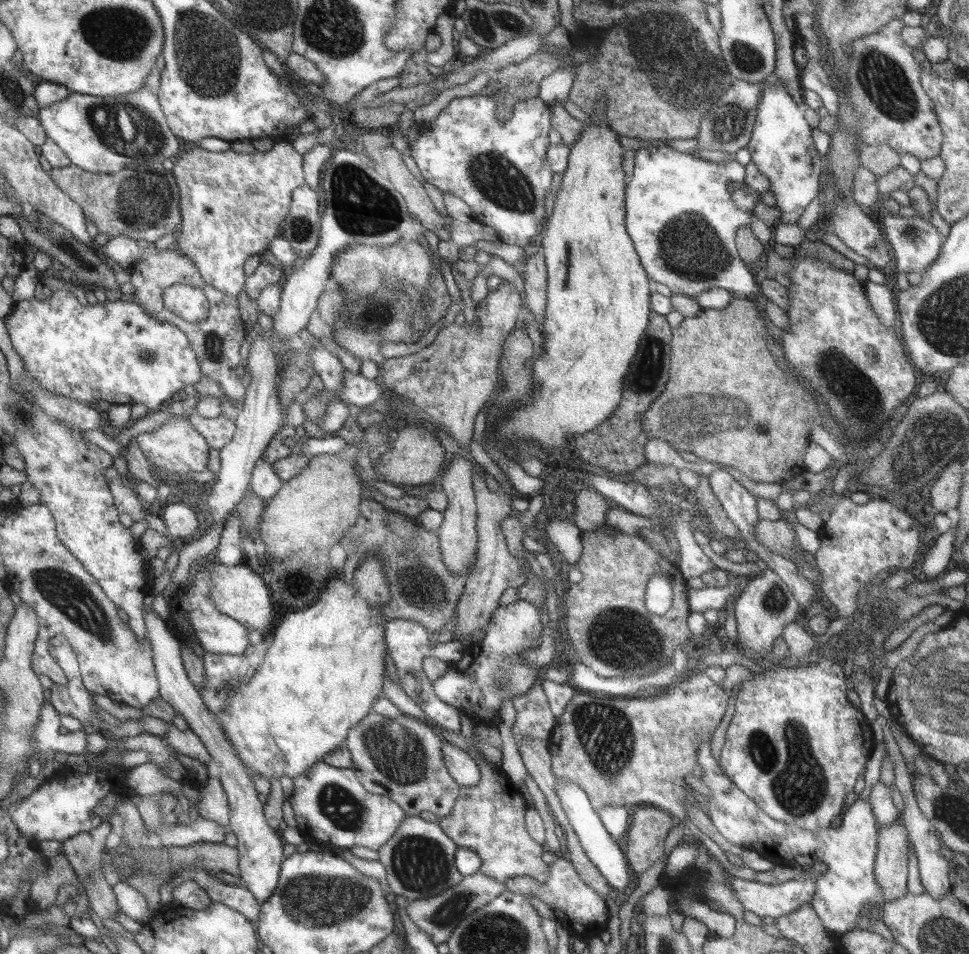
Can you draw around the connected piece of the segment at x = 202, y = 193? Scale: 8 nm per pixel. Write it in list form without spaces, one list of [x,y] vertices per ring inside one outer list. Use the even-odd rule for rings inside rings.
[[[278,140],[270,151],[256,150],[255,153],[250,154],[235,152],[233,149],[211,152],[198,145],[191,144],[186,151],[182,151],[182,154],[179,154],[179,157],[174,160],[172,173],[177,179],[177,185],[180,187],[181,191],[180,205],[182,209],[182,224],[181,229],[178,232],[179,237],[176,238],[177,249],[181,254],[185,254],[185,256],[194,263],[194,266],[197,266],[197,269],[200,270],[201,277],[205,279],[206,284],[217,287],[217,290],[224,292],[224,294],[236,297],[244,289],[244,282],[247,280],[247,276],[244,275],[244,262],[246,262],[250,256],[259,254],[262,250],[267,250],[270,243],[281,234],[282,223],[287,217],[290,205],[292,204],[293,190],[305,184],[303,154],[296,152],[293,144],[288,140]]]

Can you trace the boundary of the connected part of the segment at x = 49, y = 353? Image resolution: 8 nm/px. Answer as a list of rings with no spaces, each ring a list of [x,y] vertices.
[[[73,287],[51,292],[46,300],[35,298],[20,301],[5,324],[10,328],[10,340],[20,356],[30,380],[38,381],[53,393],[66,395],[78,402],[94,406],[96,400],[110,404],[144,404],[150,413],[160,411],[164,400],[172,398],[176,390],[186,384],[196,384],[202,376],[198,358],[186,334],[176,326],[154,318],[132,302],[105,301],[94,306],[83,306]]]

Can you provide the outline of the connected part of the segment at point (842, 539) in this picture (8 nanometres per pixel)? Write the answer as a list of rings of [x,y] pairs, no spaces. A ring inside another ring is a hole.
[[[849,494],[843,495],[843,499],[830,512],[830,518],[823,521],[819,535],[821,540],[820,548],[814,553],[816,560],[815,570],[820,572],[821,580],[818,582],[820,590],[824,592],[822,597],[834,606],[839,617],[853,619],[858,613],[856,597],[858,592],[863,590],[878,578],[883,577],[888,570],[896,567],[916,571],[921,559],[922,543],[920,532],[924,527],[908,514],[908,510],[898,508],[889,501],[872,496],[865,504],[856,504],[850,499]]]

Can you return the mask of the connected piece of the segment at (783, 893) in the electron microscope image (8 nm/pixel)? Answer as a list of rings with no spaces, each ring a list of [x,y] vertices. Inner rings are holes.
[[[734,877],[730,889],[746,911],[778,919],[796,913],[802,904],[809,904],[816,894],[816,883],[804,877],[780,885],[757,885],[754,881]]]

